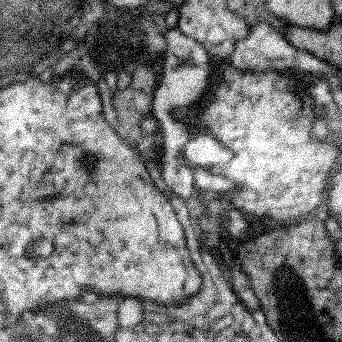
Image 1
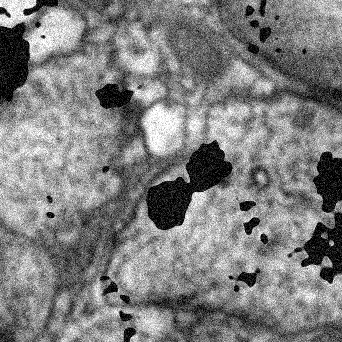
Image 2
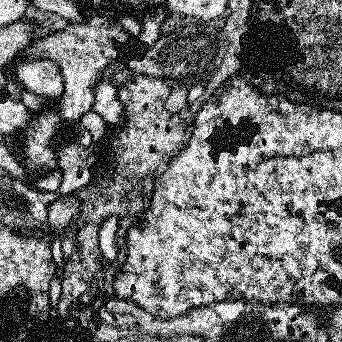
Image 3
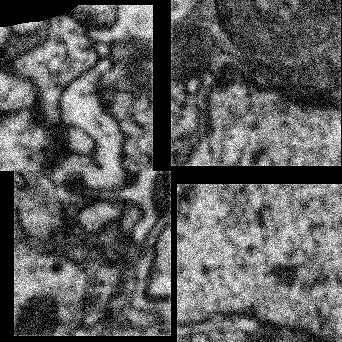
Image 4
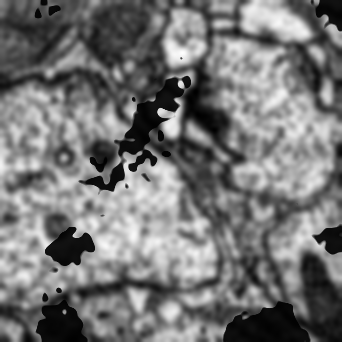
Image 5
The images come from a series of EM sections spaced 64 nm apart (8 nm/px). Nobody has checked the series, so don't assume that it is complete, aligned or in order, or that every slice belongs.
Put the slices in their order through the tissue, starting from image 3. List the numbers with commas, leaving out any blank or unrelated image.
3, 4, 1, 5, 2

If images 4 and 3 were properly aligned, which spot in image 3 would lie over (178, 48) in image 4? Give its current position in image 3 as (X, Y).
(195, 52)

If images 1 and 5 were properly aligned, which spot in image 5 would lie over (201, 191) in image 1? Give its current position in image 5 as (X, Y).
(227, 173)

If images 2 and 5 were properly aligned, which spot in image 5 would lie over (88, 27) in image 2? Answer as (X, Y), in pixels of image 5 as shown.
(232, 12)

